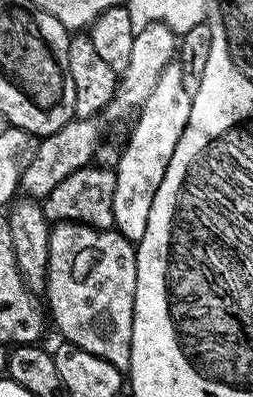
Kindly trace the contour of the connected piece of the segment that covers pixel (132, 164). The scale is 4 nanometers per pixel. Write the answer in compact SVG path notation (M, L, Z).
M180 61L169 62L163 68L155 88L144 95L140 113L136 115L134 125L121 151L121 163L115 166L117 171L117 191L115 192L115 220L113 225L118 234L129 242L138 243L147 232L147 216L151 216L151 200L155 200L155 192L159 192L159 184L163 184L163 176L167 172L167 164L171 164L171 156L175 152L175 144L179 144L179 136L183 136L183 128L187 128L187 120L191 116L193 96L183 88L183 68Z

